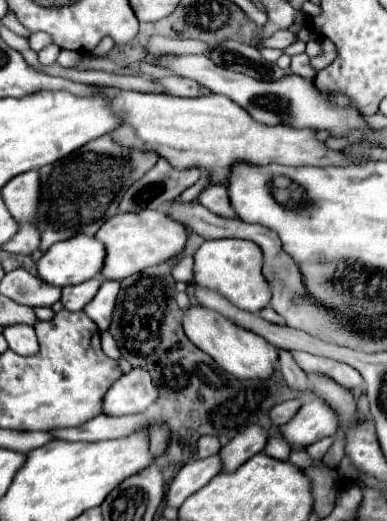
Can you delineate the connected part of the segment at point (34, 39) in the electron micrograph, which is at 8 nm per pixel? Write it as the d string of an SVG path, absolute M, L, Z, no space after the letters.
M35 33L35 35L31 35L29 37L29 47L37 53L39 49L43 49L45 45L49 45L51 43L51 37L47 35L47 33Z

